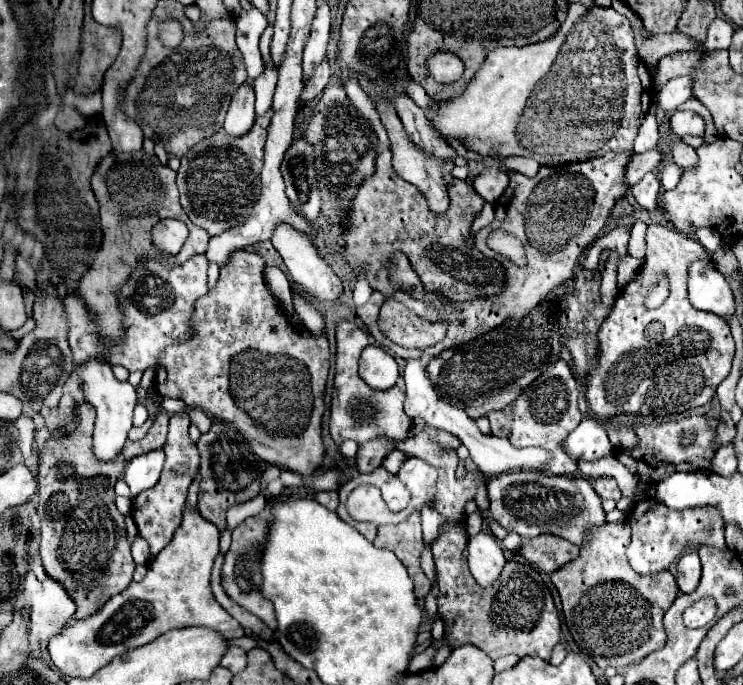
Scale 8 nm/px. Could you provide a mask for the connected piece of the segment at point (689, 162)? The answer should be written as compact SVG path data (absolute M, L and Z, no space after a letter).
M674 141L674 149L672 149L672 157L674 157L674 163L682 169L690 169L690 167L696 167L696 151L688 145L684 145L682 141Z

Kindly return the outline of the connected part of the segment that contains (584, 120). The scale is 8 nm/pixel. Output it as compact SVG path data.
M570 3L568 17L556 31L556 37L528 47L498 47L490 51L468 89L452 101L430 109L428 121L442 135L466 141L466 147L478 155L496 151L504 157L522 155L536 159L540 165L556 167L590 161L608 151L630 151L638 127L642 125L642 117L648 113L650 101L652 77L636 53L630 21L612 7Z

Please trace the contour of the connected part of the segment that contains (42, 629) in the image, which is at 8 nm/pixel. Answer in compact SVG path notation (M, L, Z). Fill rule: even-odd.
M32 571L26 575L26 589L20 595L16 607L30 607L30 655L38 659L42 659L40 641L46 643L52 635L60 633L76 611L74 601L58 581L46 577L46 581L40 583Z

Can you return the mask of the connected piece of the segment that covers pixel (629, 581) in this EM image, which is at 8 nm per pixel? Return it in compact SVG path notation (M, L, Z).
M626 521L604 523L600 529L588 531L588 541L580 547L578 559L552 573L552 583L562 599L566 625L580 651L592 651L584 655L592 657L600 669L632 665L664 647L666 633L662 617L678 595L678 585L670 571L652 575L636 573L626 559L628 545L630 529Z

